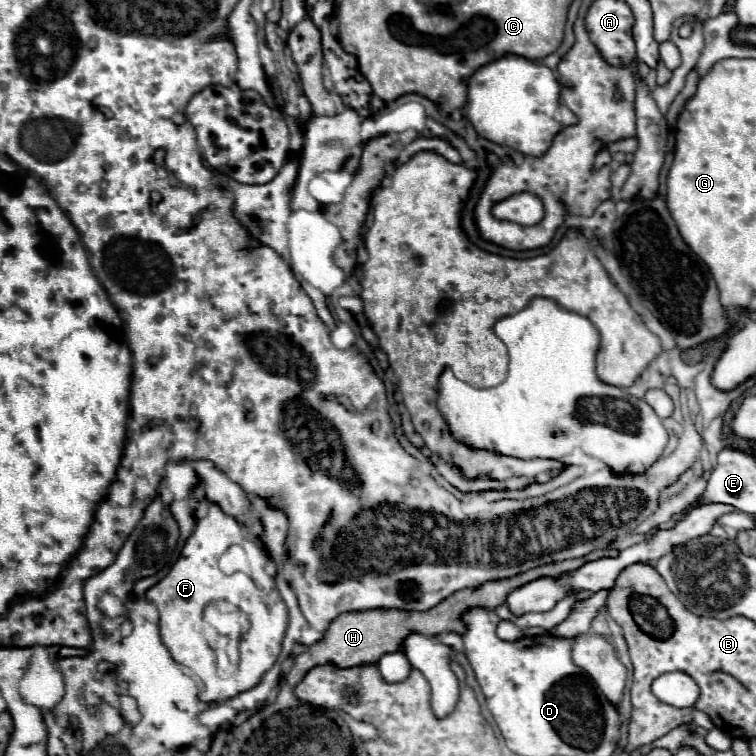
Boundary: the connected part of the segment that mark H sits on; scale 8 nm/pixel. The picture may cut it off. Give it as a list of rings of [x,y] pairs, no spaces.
[[[604,548],[604,550],[594,550],[582,558],[572,558],[572,560],[564,560],[564,562],[552,562],[552,564],[544,564],[544,566],[536,566],[528,572],[516,574],[512,578],[504,578],[504,580],[492,580],[492,582],[484,582],[478,588],[468,588],[468,590],[460,590],[452,596],[448,596],[444,602],[440,602],[438,606],[434,606],[432,610],[426,612],[406,612],[406,610],[396,610],[396,608],[376,608],[376,610],[364,610],[364,612],[348,612],[348,614],[340,614],[332,626],[326,630],[324,638],[320,642],[316,642],[314,646],[310,646],[304,654],[300,654],[294,660],[292,670],[288,672],[288,676],[284,678],[284,682],[288,686],[296,686],[310,668],[314,668],[316,664],[324,664],[324,662],[336,662],[336,666],[358,666],[364,662],[372,662],[376,664],[380,660],[380,656],[388,654],[388,652],[396,652],[400,650],[400,642],[410,634],[410,632],[418,632],[424,636],[436,636],[440,632],[452,632],[452,626],[460,624],[460,616],[462,612],[466,612],[468,608],[474,606],[484,606],[484,608],[498,608],[500,604],[506,602],[506,596],[532,582],[532,578],[540,578],[540,576],[562,576],[568,574],[572,570],[578,570],[584,562],[602,558],[602,556],[616,556],[618,550],[614,548]]]

